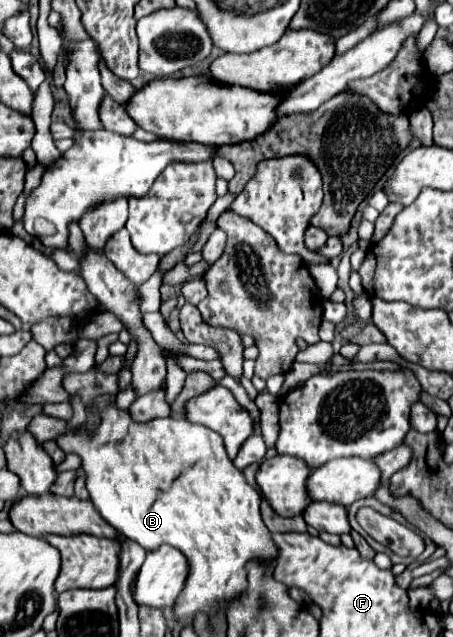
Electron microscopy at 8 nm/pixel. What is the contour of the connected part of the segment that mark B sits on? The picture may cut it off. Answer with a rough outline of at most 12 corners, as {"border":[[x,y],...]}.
{"border":[[93,401],[57,439],[145,551],[177,547],[173,613],[217,617],[275,563],[261,495],[205,425]]}

